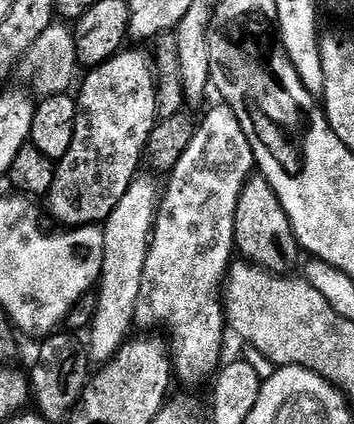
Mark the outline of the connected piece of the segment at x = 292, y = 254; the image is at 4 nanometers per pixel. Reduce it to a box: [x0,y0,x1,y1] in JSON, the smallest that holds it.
[234,173,299,276]

